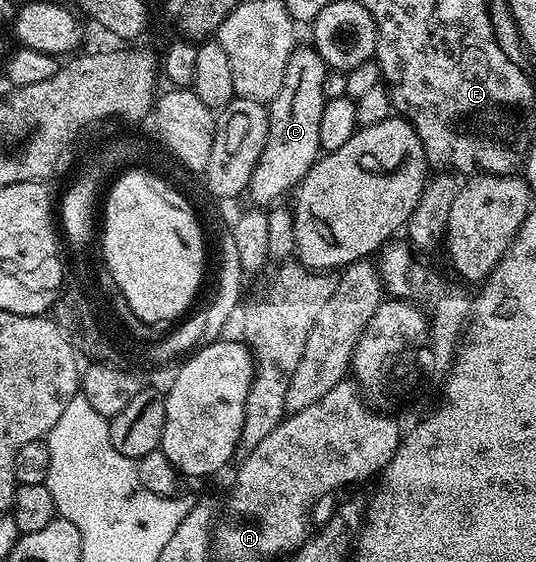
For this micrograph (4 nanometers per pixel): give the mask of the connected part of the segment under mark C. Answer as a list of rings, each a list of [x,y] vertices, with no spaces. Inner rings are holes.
[[[311,44],[297,45],[286,60],[286,76],[282,76],[282,88],[278,88],[278,96],[268,106],[266,144],[262,148],[262,156],[258,156],[254,176],[250,176],[246,191],[247,197],[256,201],[253,203],[279,203],[283,199],[280,197],[287,190],[288,193],[295,191],[308,169],[321,157],[318,124],[322,120],[322,108],[326,101],[323,84],[329,77],[330,67]]]

